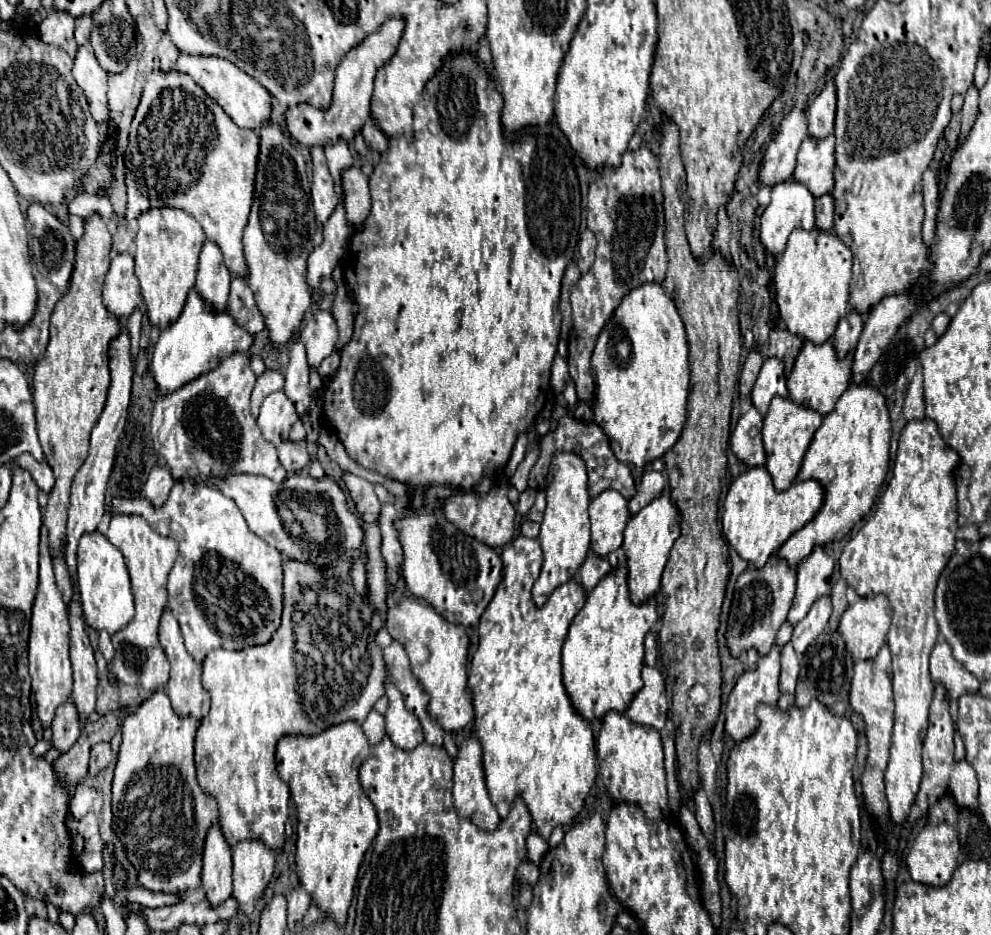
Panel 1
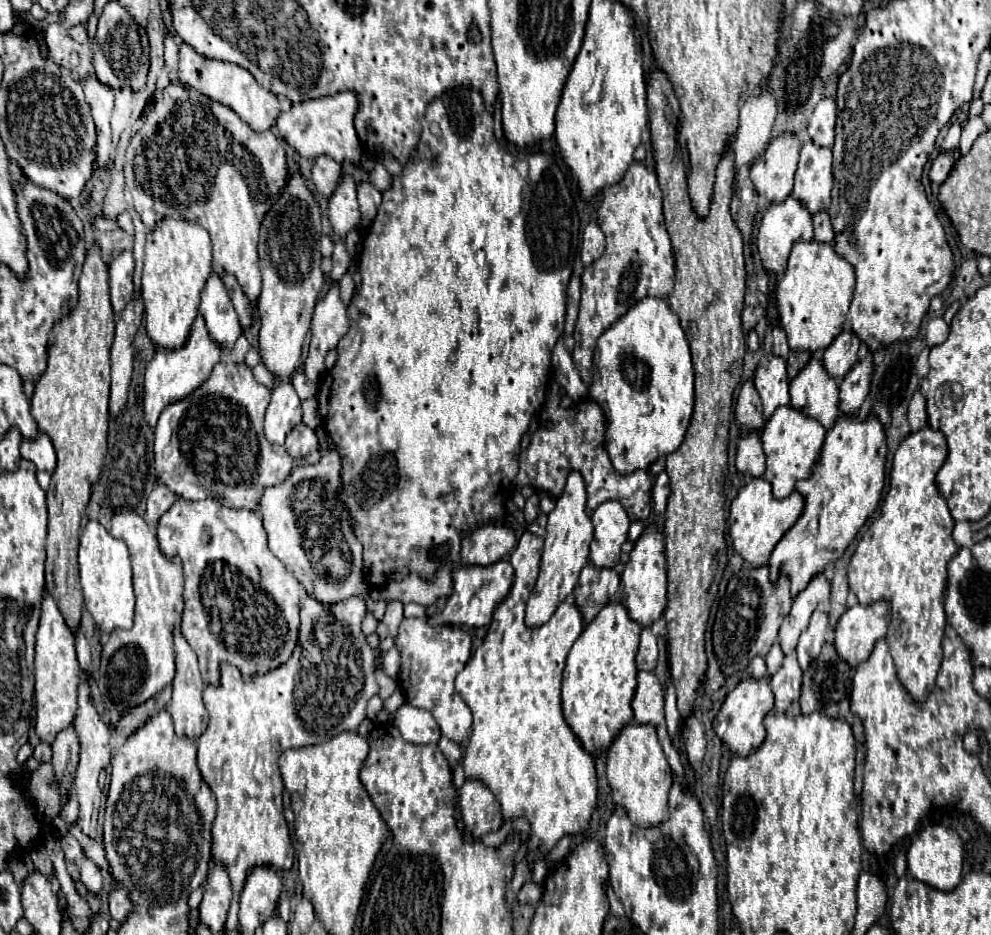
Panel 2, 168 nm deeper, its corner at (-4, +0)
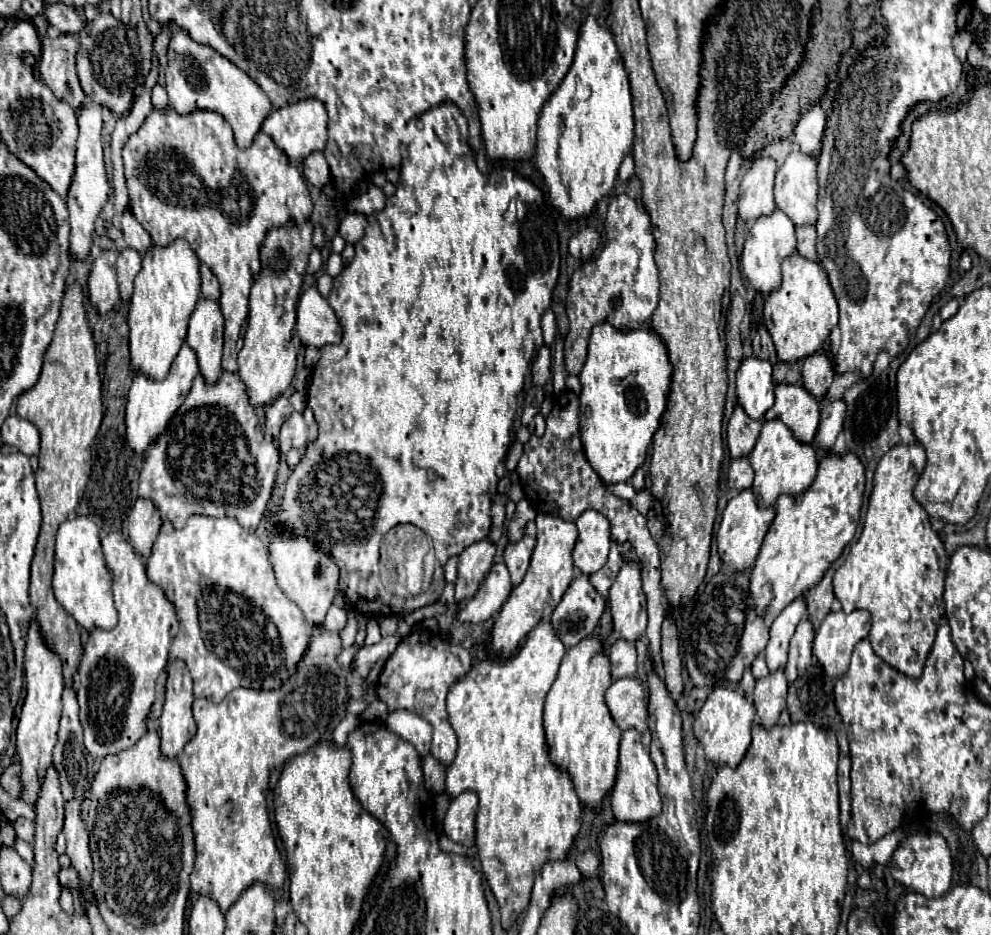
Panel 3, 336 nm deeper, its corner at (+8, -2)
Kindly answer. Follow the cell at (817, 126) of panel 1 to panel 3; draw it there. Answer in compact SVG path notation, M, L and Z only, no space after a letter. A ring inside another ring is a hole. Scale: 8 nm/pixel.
M813 105L795 127L795 143L803 153L817 155L821 151L821 139L825 133L825 111L819 105Z

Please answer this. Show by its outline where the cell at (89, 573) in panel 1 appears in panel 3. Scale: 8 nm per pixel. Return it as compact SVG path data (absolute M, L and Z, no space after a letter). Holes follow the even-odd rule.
M89 517L67 519L57 531L53 593L59 605L87 631L97 627L113 629L117 625L117 611L111 591L111 571L107 569L101 553L99 527Z

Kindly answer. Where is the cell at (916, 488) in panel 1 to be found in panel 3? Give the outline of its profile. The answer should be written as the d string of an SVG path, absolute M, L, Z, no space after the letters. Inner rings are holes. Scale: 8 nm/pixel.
M895 445L885 453L875 469L873 493L869 499L863 533L859 541L851 547L845 565L841 565L833 577L835 597L841 601L843 611L851 613L855 609L867 609L871 613L869 641L875 653L909 677L921 677L925 659L935 641L937 623L943 609L943 581L947 569L947 555L943 541L929 525L927 511L913 499L913 487L925 469L925 449L915 445Z

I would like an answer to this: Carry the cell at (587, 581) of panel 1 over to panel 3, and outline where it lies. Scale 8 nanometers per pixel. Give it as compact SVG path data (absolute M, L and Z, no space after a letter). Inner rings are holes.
M581 575L571 581L549 621L561 643L569 649L597 629L603 611L605 601L589 583L589 577Z

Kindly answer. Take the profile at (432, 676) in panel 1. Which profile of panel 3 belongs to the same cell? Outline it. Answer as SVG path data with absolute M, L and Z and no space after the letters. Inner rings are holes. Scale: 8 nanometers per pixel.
M413 631L397 645L395 653L387 659L385 669L377 681L377 695L381 701L387 703L389 711L407 709L431 723L433 727L431 755L445 767L453 763L457 751L457 737L447 719L445 697L449 693L449 687L457 683L465 673L469 673L469 669L471 669L471 655L461 645L445 643L439 635L427 631Z

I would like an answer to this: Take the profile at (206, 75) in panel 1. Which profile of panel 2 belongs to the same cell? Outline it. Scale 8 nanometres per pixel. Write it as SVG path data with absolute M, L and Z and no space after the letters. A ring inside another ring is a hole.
M181 43L181 49L179 49L177 75L179 75L181 83L187 83L193 89L197 89L199 93L211 97L213 101L219 101L219 103L231 107L253 131L267 131L275 123L275 119L279 117L277 97L271 91L263 89L247 69L243 69L235 63L225 63L225 61L201 57L187 43Z

